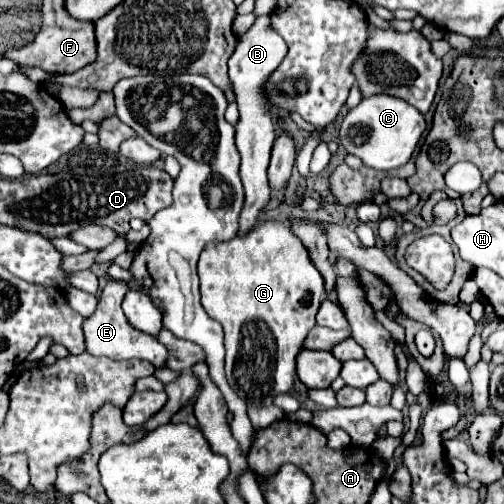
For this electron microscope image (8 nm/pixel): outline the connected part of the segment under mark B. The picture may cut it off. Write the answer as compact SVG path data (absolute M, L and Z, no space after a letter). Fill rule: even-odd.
M260 16L254 22L254 26L246 34L240 36L236 50L234 50L232 58L228 60L228 68L230 68L228 78L234 84L234 94L236 94L236 102L238 102L238 110L240 110L240 120L236 124L236 146L242 156L240 178L242 178L242 186L244 186L244 194L246 194L236 236L248 234L258 224L264 206L270 202L266 170L268 170L270 150L272 150L272 144L276 138L276 130L274 130L274 122L270 116L270 102L264 96L264 84L270 78L272 70L276 70L276 66L284 58L286 50L288 50L286 42L270 28L270 16Z

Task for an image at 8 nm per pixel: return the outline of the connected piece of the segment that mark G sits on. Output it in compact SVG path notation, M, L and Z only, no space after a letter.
M260 222L246 238L232 238L232 240L222 242L222 244L208 244L206 250L200 254L200 260L198 260L198 276L200 276L202 306L208 312L208 316L218 320L222 324L222 328L224 328L224 346L226 346L226 366L224 366L224 370L226 370L228 384L232 386L232 390L236 390L236 394L246 404L272 406L272 402L274 402L274 398L278 394L286 394L286 392L292 390L294 376L296 376L296 356L302 350L302 344L304 344L308 332L316 326L316 312L318 312L322 300L326 298L324 280L318 274L318 270L312 266L312 262L308 258L308 252L304 250L304 244L290 234L290 228L286 224L282 224L282 222Z

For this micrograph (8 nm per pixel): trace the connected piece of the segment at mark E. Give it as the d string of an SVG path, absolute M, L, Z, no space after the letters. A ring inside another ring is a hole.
M108 280L108 284L104 286L96 312L92 316L88 316L82 324L84 330L84 338L86 338L86 352L90 352L92 356L106 356L112 360L132 360L132 358L144 358L148 362L152 362L156 368L162 368L166 358L168 358L168 350L154 338L148 334L142 334L140 330L132 328L120 308L122 298L126 294L126 282L118 282L118 280ZM134 354L144 354L144 356L134 356Z

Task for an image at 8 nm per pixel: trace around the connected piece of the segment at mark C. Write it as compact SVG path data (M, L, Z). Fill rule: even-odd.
M378 94L378 96L364 98L354 110L346 114L340 128L340 144L346 148L348 154L358 156L364 166L388 172L392 168L404 166L412 158L424 130L426 130L426 120L414 106L402 102L400 98ZM356 134L364 136L362 146L354 144Z

